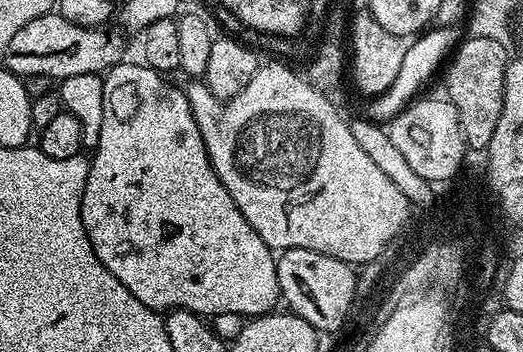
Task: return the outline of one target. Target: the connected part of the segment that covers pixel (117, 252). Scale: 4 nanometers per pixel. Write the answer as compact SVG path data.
M120 61L106 72L103 80L105 89L105 121L101 121L101 137L99 143L93 148L90 156L89 177L85 181L85 193L81 197L81 221L87 230L89 241L105 269L141 301L149 309L166 313L176 309L180 311L192 311L194 315L214 317L221 313L237 313L244 317L266 315L276 310L275 302L280 302L279 282L277 281L277 269L275 268L276 252L261 237L257 237L257 229L245 221L245 213L237 209L233 197L229 197L229 189L221 185L217 173L211 164L209 153L205 147L205 141L201 137L201 129L193 117L193 109L187 100L186 90L174 87L166 83L164 76L152 67L142 62L127 63Z

